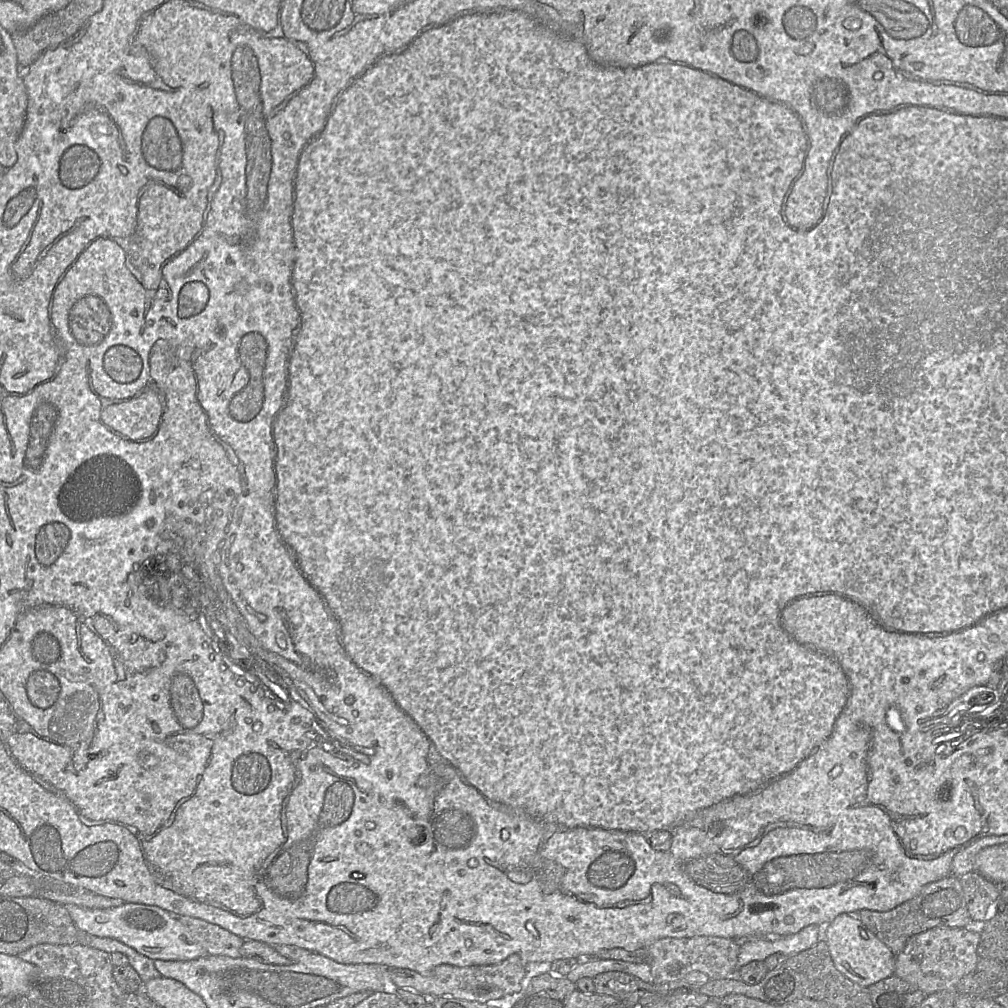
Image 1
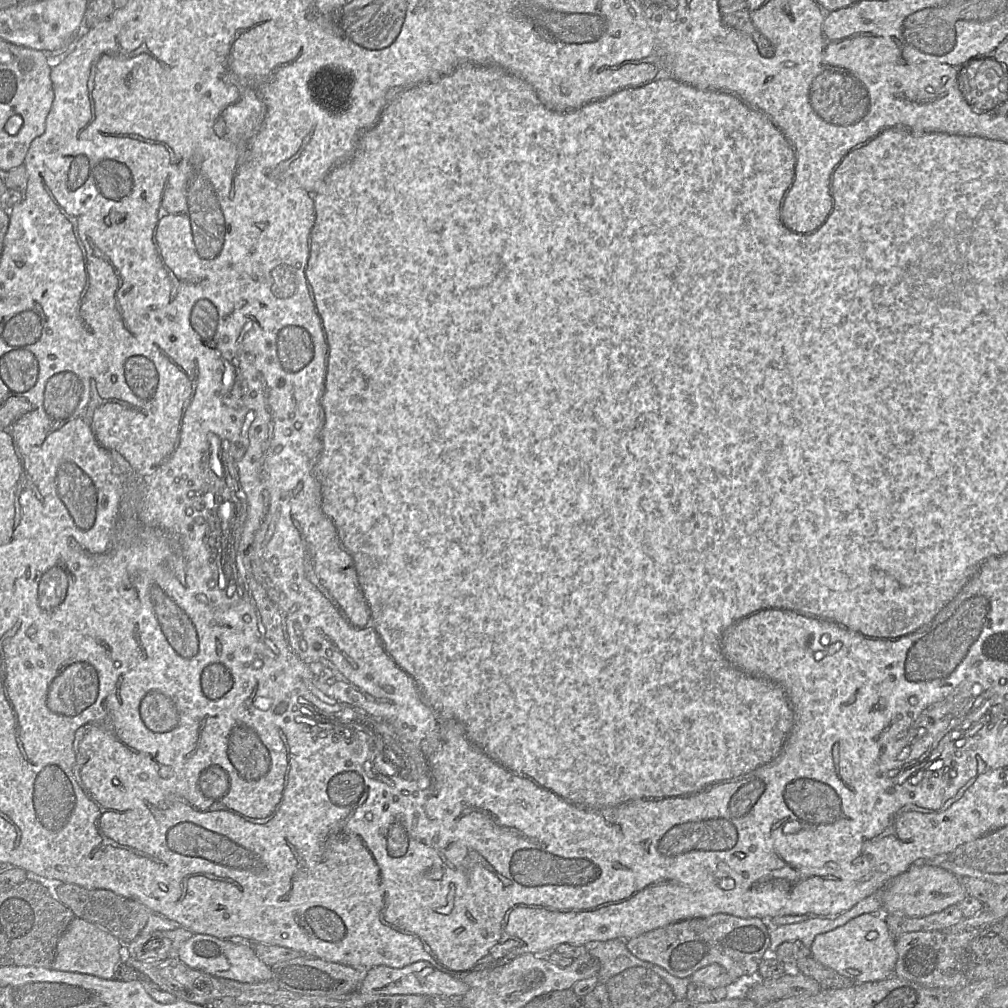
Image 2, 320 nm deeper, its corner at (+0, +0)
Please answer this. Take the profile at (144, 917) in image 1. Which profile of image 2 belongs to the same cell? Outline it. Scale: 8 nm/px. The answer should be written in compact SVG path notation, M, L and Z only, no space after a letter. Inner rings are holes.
M193 934L180 947L177 958L192 969L241 983L265 982L272 977L271 968L256 956L246 941L224 940L207 934Z

